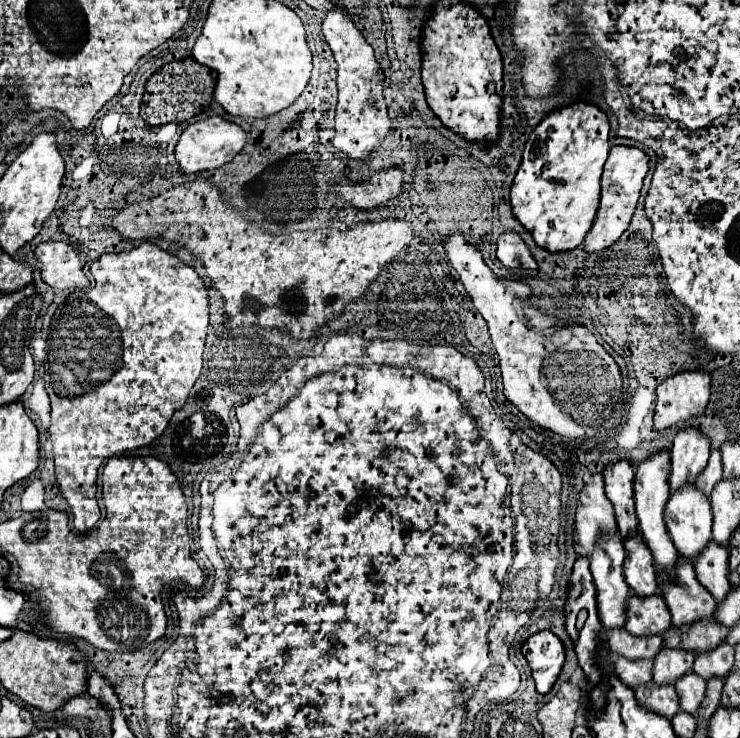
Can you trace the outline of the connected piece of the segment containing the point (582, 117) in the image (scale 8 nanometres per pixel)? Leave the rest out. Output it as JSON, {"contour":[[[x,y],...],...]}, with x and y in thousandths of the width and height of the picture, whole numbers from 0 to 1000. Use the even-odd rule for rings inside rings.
{"contour":[[[788,137],[742,153],[731,164],[731,169],[726,169],[726,175],[718,180],[707,205],[707,218],[691,253],[691,286],[696,297],[718,316],[720,327],[731,337],[739,337],[742,343],[774,340],[788,329],[791,318],[796,316],[801,297],[807,291],[812,259],[809,245],[823,207],[820,183],[823,183],[820,156],[809,145]]]}

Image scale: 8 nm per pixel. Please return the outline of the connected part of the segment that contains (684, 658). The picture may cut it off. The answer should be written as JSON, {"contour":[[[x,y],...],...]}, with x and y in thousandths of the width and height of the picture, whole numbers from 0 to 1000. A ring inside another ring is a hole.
{"contour":[[[896,874],[893,885],[888,885],[885,890],[882,923],[888,928],[915,923],[926,909],[936,904],[936,893],[936,885],[920,885],[920,879],[899,879]]]}

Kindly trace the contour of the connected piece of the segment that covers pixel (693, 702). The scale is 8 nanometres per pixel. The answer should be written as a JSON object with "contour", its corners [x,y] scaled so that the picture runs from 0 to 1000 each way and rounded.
{"contour":[[[931,909],[926,912],[926,917],[920,917],[920,923],[915,923],[912,934],[918,939],[918,950],[920,950],[920,961],[939,969],[942,958],[947,955],[950,944],[953,944],[953,920],[942,917],[942,912]]]}

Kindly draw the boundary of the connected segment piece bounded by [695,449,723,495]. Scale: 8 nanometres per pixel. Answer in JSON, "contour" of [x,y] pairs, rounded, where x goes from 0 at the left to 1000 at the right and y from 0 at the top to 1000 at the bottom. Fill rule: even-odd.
{"contour":[[[964,608],[955,633],[953,633],[953,636],[945,641],[945,646],[939,649],[939,660],[942,660],[945,665],[950,665],[953,671],[961,671],[961,663],[966,660],[966,654],[974,652],[974,641],[977,641],[974,614],[972,614],[972,608]]]}

